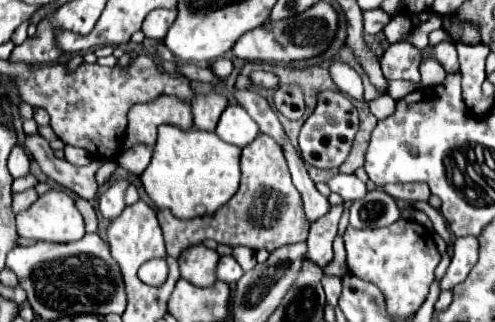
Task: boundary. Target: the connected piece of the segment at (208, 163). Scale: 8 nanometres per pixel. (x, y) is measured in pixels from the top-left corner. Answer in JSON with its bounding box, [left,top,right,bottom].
[140,125,240,219]

